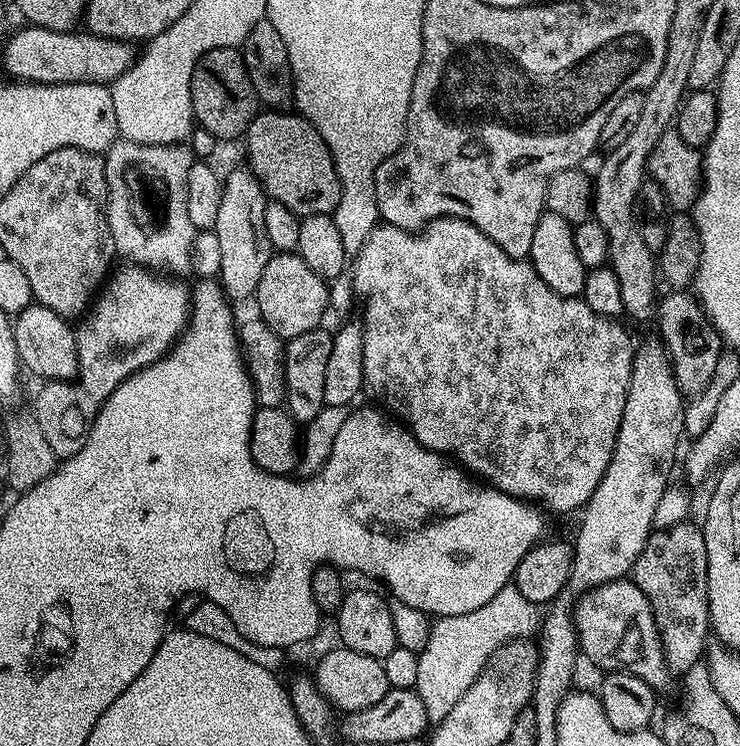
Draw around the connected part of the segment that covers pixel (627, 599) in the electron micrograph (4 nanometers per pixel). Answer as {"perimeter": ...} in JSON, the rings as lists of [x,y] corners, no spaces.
{"perimeter":[[[631,578],[599,584],[577,599],[574,605],[576,639],[579,651],[605,673],[629,672],[650,687],[663,690],[668,684],[669,669],[664,663],[664,651],[650,610],[646,594],[638,590]]]}

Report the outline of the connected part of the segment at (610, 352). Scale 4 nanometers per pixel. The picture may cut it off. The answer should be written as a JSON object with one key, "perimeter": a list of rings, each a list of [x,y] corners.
{"perimeter":[[[444,216],[440,220],[434,220],[427,228],[418,232],[407,232],[393,224],[381,223],[366,238],[366,242],[360,252],[351,261],[350,277],[353,293],[359,299],[360,296],[364,299],[364,318],[362,318],[364,330],[364,357],[362,358],[362,370],[364,371],[363,387],[366,389],[367,394],[369,392],[377,400],[373,400],[377,405],[383,406],[397,421],[403,422],[408,431],[411,432],[412,437],[419,444],[426,446],[430,450],[439,452],[445,457],[451,458],[455,463],[467,469],[473,477],[487,482],[491,487],[498,489],[500,492],[505,492],[507,496],[514,496],[523,498],[529,502],[535,502],[537,505],[547,509],[549,513],[551,513],[550,511],[572,512],[575,508],[576,511],[583,509],[584,505],[587,504],[588,500],[594,494],[598,482],[602,482],[602,474],[606,474],[606,466],[610,466],[610,458],[614,454],[614,442],[618,438],[618,430],[622,422],[622,410],[626,406],[626,390],[630,386],[634,340],[628,337],[627,330],[620,325],[620,322],[612,318],[605,318],[594,314],[594,310],[590,310],[590,306],[586,306],[586,302],[580,296],[559,296],[557,292],[550,290],[550,286],[546,286],[546,282],[542,282],[542,278],[538,278],[538,274],[534,270],[531,262],[527,259],[515,260],[514,258],[510,258],[510,254],[506,254],[506,250],[502,250],[502,246],[498,246],[493,240],[486,238],[486,234],[482,234],[482,230],[478,230],[470,222],[459,220],[453,216]]]}

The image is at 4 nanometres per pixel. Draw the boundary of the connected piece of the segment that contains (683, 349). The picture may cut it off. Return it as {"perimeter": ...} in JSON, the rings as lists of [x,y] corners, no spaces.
{"perimeter":[[[672,290],[667,294],[669,296],[659,297],[654,324],[660,327],[658,336],[668,352],[676,385],[685,397],[691,398],[710,386],[714,368],[722,353],[722,341],[716,328],[708,321],[704,307],[691,291]]]}

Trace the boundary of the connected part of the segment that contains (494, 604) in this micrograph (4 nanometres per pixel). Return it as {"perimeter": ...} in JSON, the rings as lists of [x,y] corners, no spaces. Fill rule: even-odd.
{"perimeter":[[[512,582],[498,590],[486,606],[470,610],[470,614],[439,617],[431,625],[429,640],[418,653],[418,682],[414,689],[425,707],[429,725],[440,724],[442,718],[454,710],[454,702],[470,690],[486,662],[503,644],[531,637],[537,628],[537,605],[532,604],[530,598],[525,598]]]}

